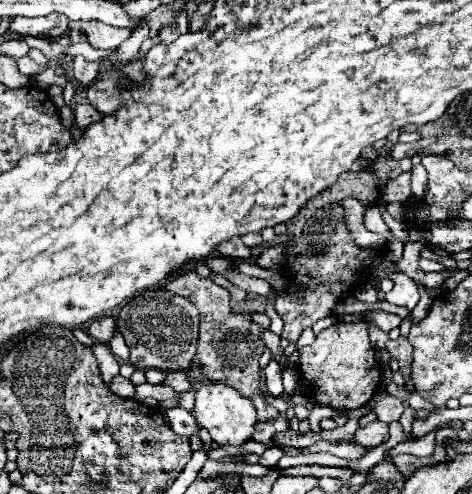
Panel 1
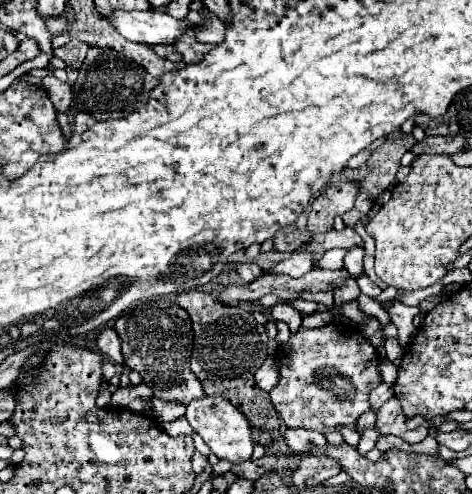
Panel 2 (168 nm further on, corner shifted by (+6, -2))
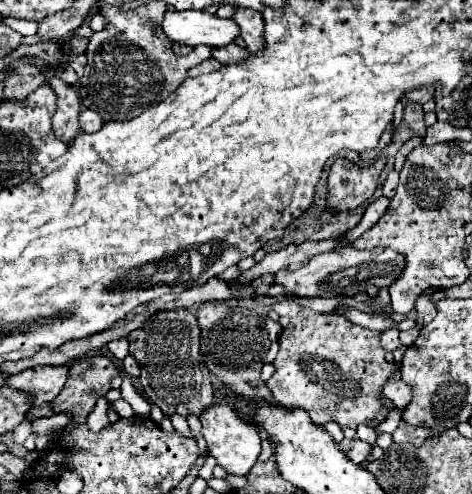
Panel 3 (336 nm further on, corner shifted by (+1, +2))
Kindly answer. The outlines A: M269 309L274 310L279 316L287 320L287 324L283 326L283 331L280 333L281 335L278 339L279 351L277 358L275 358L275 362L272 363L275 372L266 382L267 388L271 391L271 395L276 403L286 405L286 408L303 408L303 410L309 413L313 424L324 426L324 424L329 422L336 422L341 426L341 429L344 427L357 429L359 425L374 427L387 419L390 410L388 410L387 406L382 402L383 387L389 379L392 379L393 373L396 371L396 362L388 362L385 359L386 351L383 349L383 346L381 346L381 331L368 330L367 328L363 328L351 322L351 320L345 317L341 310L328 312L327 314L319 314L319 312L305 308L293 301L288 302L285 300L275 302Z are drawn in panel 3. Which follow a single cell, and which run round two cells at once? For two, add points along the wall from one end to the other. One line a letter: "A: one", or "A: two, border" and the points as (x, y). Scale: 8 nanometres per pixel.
A: one

